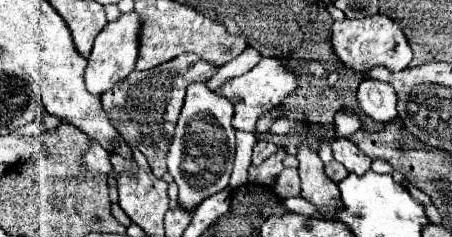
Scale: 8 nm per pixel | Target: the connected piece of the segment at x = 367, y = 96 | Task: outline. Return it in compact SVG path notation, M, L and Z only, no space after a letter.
M363 79L357 89L359 109L379 123L387 123L397 117L395 101L397 97L395 97L393 87L375 79Z

